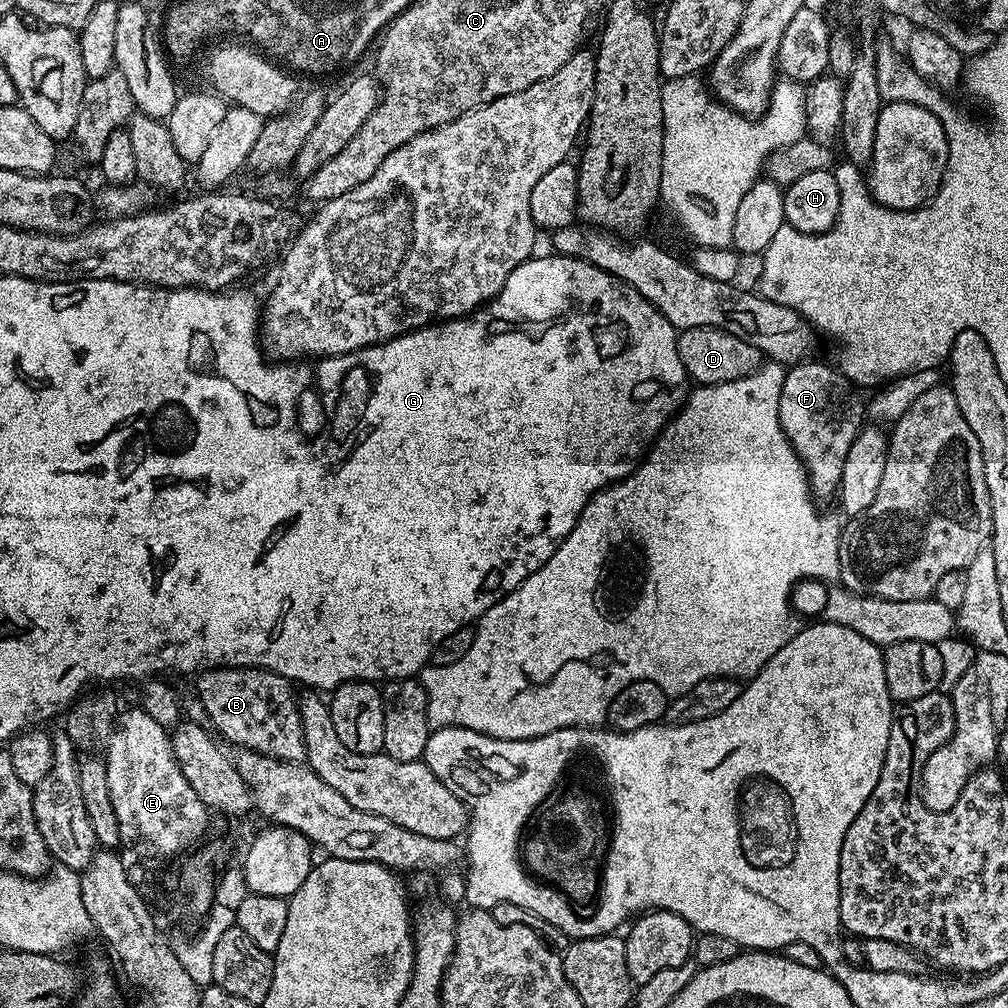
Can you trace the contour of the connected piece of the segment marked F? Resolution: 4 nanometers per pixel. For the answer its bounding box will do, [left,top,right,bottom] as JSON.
[778,361,862,500]

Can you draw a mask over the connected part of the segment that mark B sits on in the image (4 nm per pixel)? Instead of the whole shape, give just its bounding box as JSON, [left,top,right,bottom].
[195,668,305,762]

